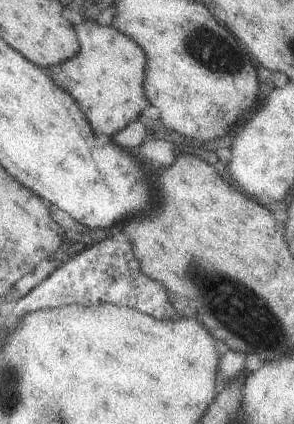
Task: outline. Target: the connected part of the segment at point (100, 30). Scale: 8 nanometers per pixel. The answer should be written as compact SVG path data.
M83 19L73 25L73 30L79 42L79 54L67 62L48 66L49 78L79 104L95 136L113 136L149 106L143 90L145 56L134 40L109 25Z

